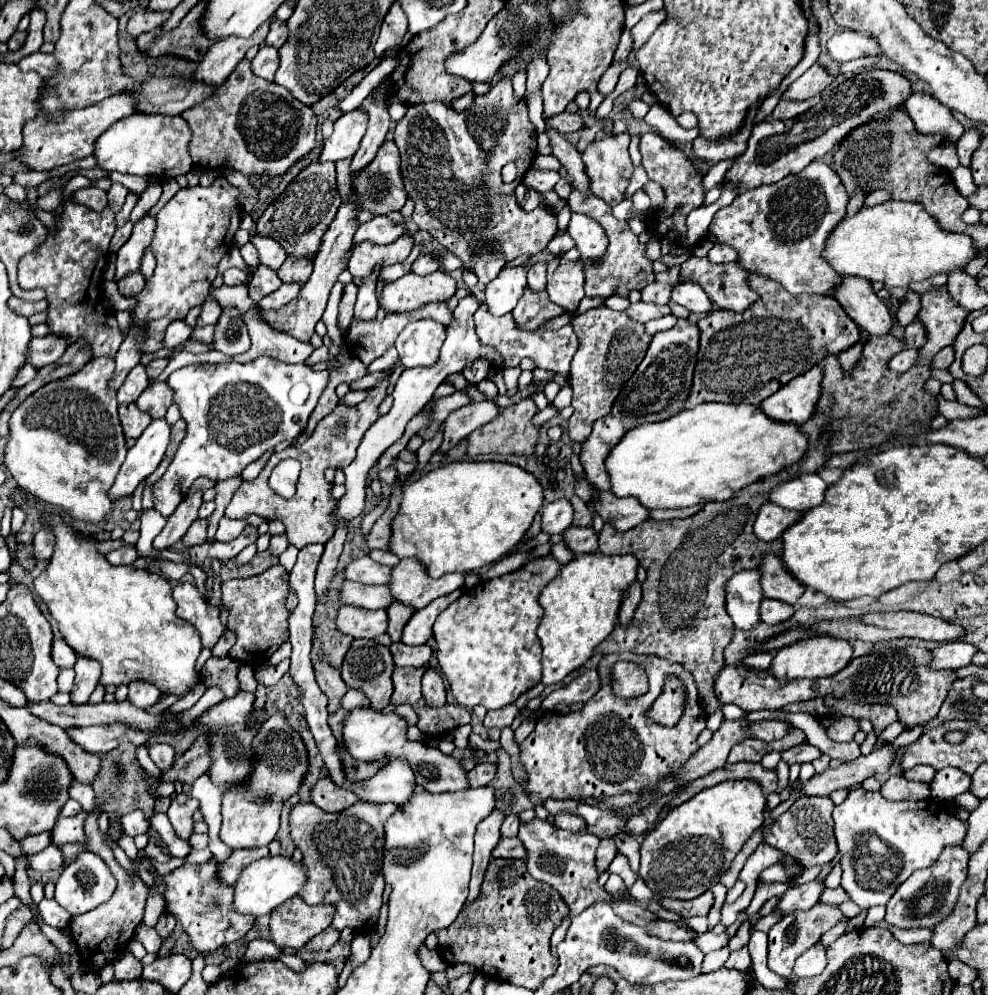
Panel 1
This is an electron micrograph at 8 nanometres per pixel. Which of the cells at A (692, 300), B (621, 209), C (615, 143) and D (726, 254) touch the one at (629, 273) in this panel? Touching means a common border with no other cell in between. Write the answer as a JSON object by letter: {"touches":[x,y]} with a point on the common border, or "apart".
{"A":"apart","B":{"touches":[615,217]},"C":{"touches":[600,198]},"D":"apart"}

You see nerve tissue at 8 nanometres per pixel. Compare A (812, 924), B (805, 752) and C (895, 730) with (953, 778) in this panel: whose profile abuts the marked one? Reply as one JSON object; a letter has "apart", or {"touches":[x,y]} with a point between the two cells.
{"A":"apart","B":"apart","C":"apart"}

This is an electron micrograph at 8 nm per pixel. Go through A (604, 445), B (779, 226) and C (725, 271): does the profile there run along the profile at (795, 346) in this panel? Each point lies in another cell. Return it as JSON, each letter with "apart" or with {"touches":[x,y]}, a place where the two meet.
{"A":{"touches":[694,365]},"B":{"touches":[787,290]},"C":{"touches":[750,305]}}

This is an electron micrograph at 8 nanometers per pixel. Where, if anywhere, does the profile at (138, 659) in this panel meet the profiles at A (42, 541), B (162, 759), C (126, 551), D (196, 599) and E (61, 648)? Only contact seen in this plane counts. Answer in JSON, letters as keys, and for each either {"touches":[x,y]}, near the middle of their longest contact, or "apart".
{"A":{"touches":[53,541]},"B":"apart","C":{"touches":[116,564]},"D":{"touches":[182,618]},"E":{"touches":[71,648]}}

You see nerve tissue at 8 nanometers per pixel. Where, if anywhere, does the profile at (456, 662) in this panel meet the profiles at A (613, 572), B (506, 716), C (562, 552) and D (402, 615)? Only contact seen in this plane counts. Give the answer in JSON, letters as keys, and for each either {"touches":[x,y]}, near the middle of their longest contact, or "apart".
{"A":{"touches":[540,620]},"B":{"touches":[501,706]},"C":{"touches":[556,559]},"D":"apart"}

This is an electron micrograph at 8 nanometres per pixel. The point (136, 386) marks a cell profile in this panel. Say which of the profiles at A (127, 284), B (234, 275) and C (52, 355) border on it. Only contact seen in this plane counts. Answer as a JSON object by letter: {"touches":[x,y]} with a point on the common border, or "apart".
{"A":"apart","B":"apart","C":"apart"}

